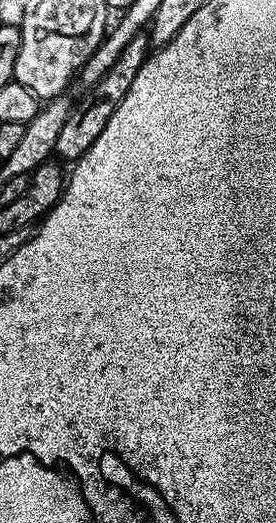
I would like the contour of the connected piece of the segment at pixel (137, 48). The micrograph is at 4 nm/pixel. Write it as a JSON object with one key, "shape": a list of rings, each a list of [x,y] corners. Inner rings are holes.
{"shape":[[[143,34],[135,36],[133,42],[129,42],[129,46],[125,46],[125,50],[121,50],[121,56],[117,58],[117,62],[113,62],[113,66],[109,66],[105,78],[101,78],[101,82],[90,85],[84,91],[87,93],[80,100],[74,101],[69,118],[65,118],[65,126],[61,130],[60,136],[57,137],[55,156],[60,161],[80,160],[89,150],[89,146],[93,146],[93,142],[97,142],[97,137],[101,135],[101,130],[105,130],[109,118],[113,118],[113,110],[117,110],[117,106],[121,106],[121,98],[125,98],[125,94],[129,94],[129,86],[133,86],[133,78],[137,74],[137,70],[141,70],[141,66],[147,61],[148,55],[148,37]]]}

